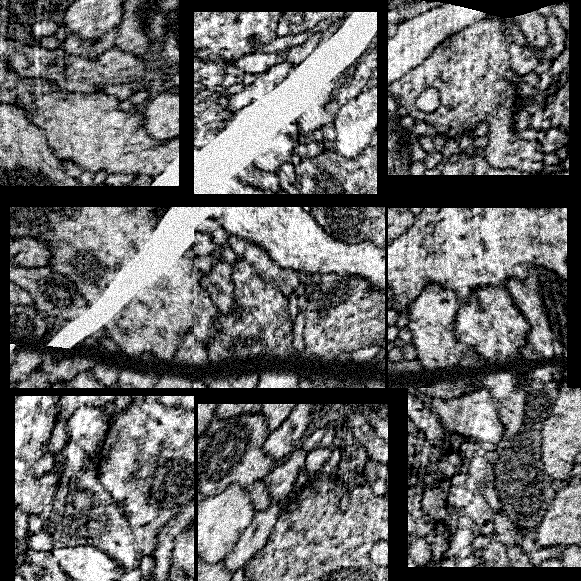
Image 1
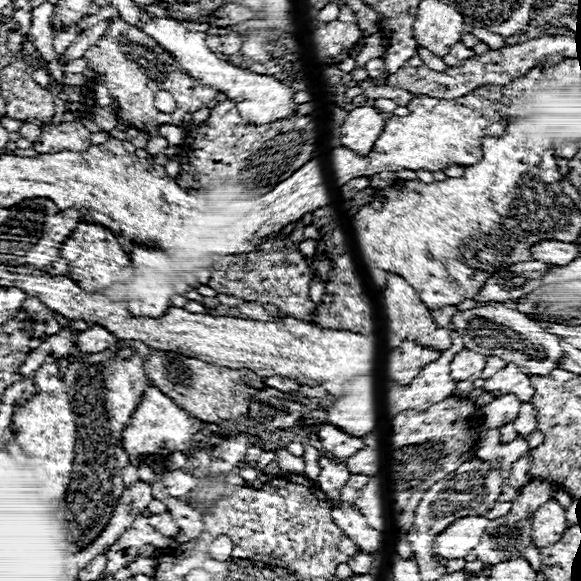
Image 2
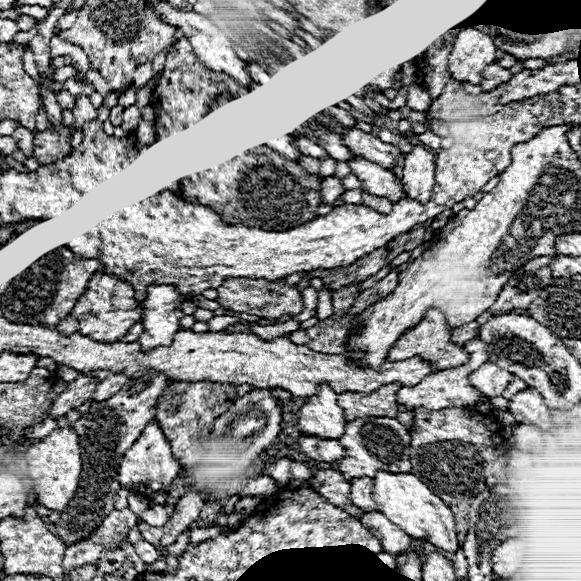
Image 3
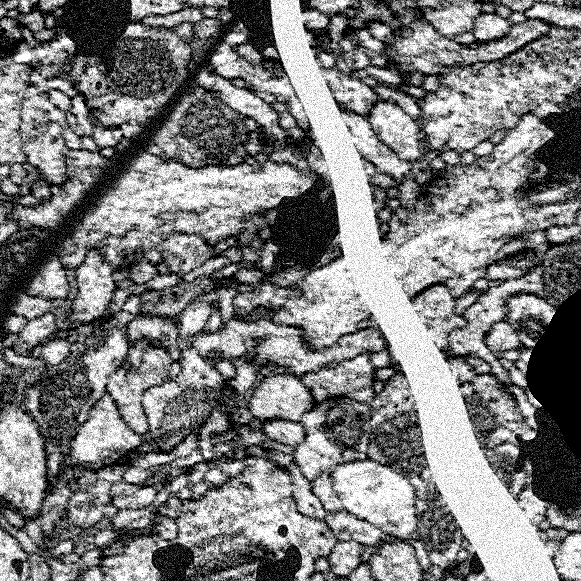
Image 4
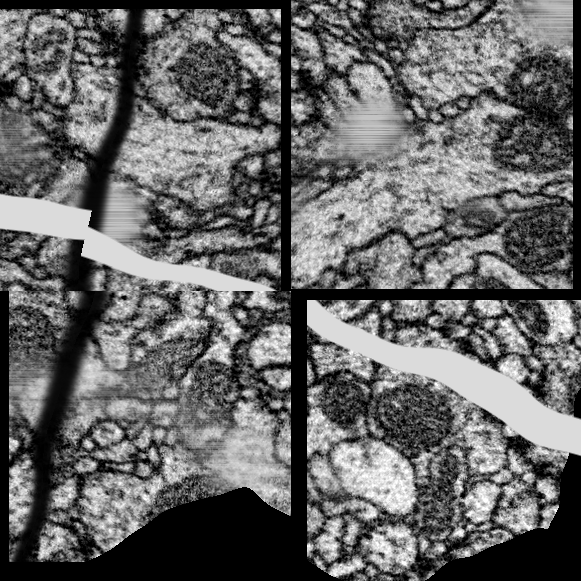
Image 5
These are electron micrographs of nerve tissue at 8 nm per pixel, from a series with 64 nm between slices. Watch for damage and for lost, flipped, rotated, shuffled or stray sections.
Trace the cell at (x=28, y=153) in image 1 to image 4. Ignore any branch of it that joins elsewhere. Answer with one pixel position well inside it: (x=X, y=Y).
(x=541, y=176)

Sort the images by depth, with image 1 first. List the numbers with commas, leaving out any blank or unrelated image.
1, 2, 3, 4, 5

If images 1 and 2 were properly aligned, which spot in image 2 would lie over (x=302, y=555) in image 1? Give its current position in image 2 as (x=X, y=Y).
(x=298, y=541)

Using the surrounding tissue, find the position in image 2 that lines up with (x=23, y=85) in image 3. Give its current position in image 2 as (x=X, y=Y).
(x=40, y=94)

